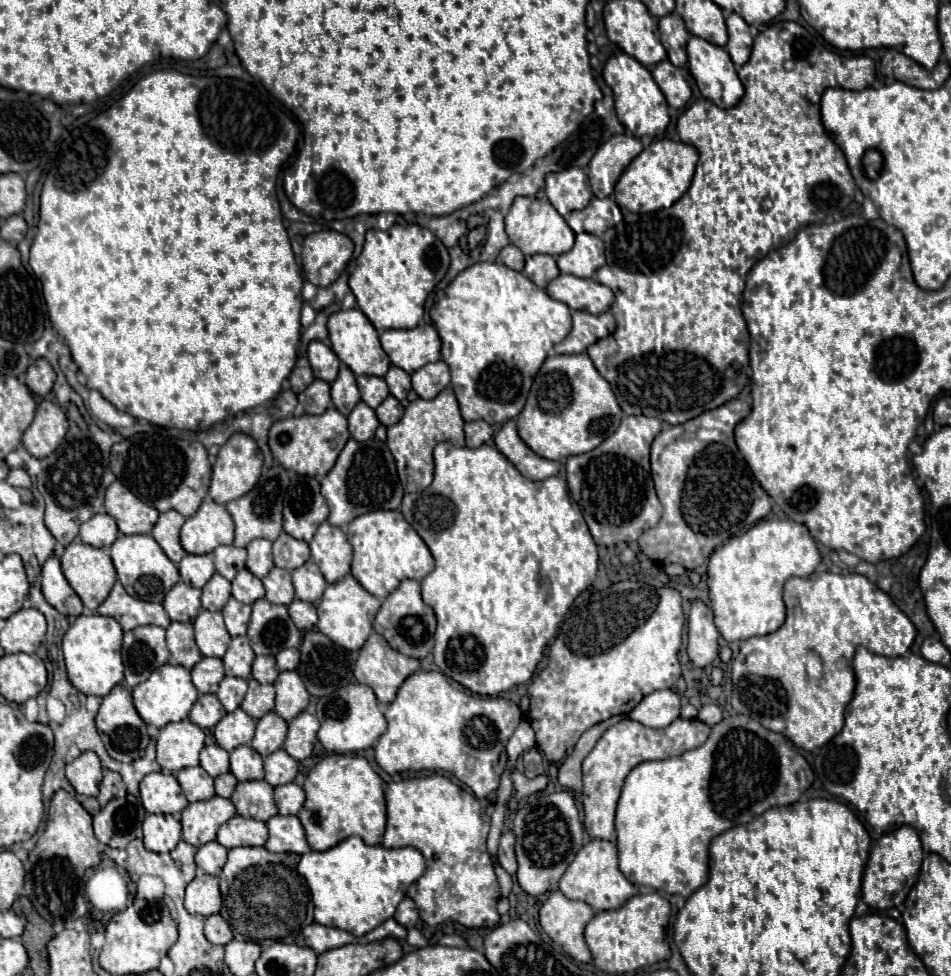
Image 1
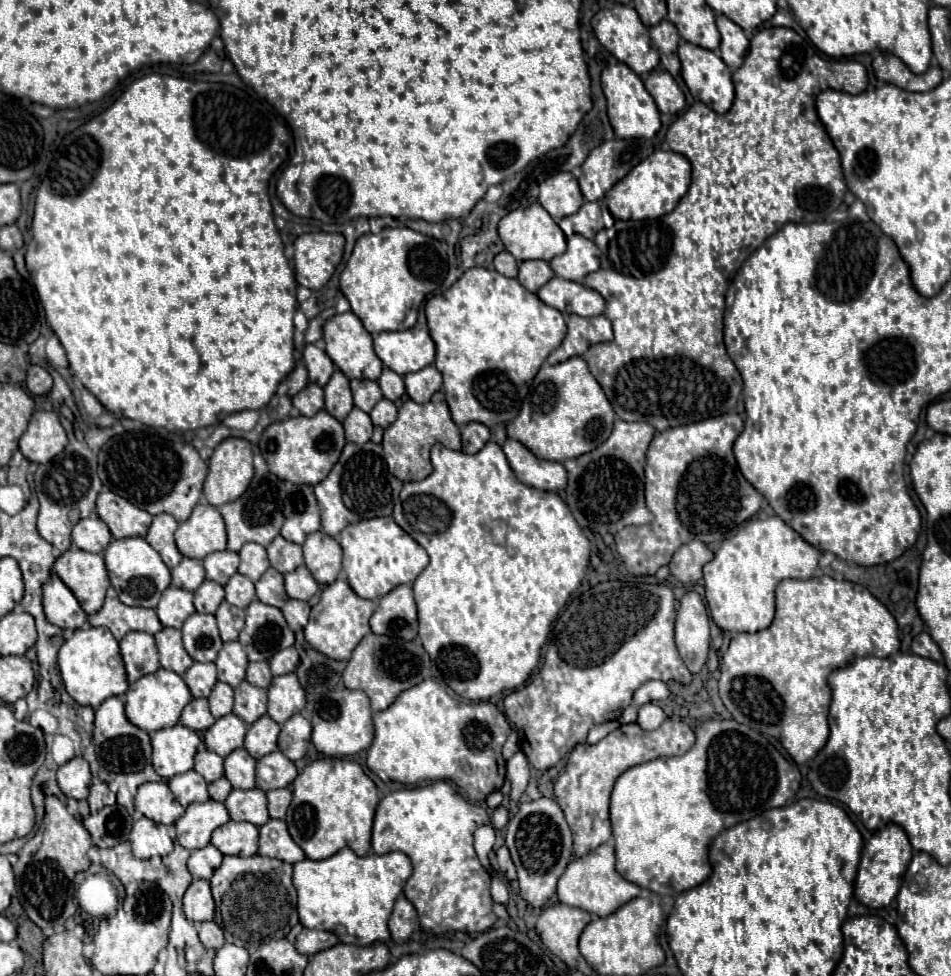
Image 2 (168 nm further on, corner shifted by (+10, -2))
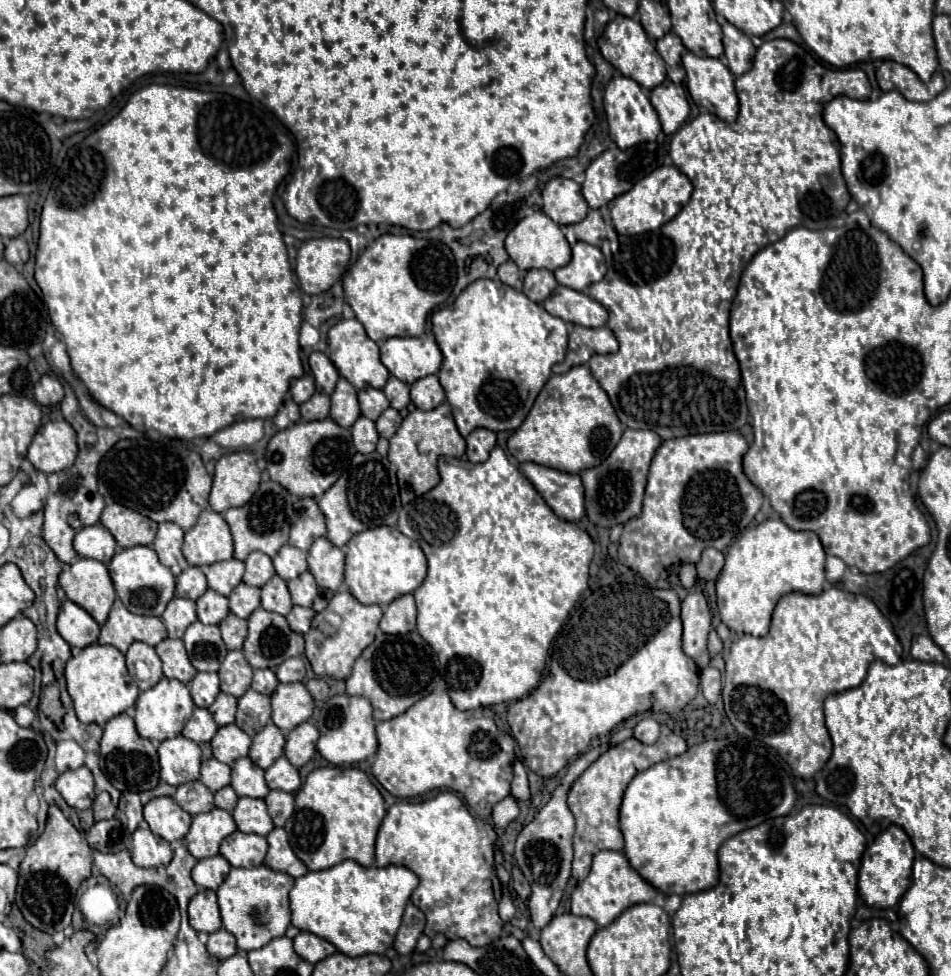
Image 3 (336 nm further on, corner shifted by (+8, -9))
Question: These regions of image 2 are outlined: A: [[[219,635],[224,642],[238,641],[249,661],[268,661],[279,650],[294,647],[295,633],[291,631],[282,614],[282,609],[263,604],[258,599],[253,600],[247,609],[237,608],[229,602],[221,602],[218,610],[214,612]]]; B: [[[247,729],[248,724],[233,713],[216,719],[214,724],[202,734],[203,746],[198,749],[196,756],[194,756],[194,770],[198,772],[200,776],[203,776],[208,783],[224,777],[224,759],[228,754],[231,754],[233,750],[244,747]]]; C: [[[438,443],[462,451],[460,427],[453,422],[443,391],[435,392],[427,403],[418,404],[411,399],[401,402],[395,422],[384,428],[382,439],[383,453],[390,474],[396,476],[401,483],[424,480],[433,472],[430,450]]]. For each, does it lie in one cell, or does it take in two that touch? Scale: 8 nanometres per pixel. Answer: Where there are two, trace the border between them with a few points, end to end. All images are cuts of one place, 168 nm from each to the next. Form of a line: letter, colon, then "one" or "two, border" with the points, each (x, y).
A: two, border (244, 609), (244, 623), (237, 636), (238, 640)
B: two, border (203, 746), (214, 751), (223, 759)
C: one

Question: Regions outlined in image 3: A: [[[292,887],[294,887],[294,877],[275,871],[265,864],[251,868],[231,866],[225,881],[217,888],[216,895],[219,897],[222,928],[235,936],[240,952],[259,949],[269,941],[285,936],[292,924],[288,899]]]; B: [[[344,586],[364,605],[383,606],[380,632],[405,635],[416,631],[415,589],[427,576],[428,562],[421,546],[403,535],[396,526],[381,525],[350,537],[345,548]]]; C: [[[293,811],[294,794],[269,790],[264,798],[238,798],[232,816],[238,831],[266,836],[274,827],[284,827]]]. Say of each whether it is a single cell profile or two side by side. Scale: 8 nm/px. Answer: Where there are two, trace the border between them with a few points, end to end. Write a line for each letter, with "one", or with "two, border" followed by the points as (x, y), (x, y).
A: one
B: two, border (411, 594), (401, 594), (382, 605)
C: two, border (264, 798), (268, 815), (274, 826)

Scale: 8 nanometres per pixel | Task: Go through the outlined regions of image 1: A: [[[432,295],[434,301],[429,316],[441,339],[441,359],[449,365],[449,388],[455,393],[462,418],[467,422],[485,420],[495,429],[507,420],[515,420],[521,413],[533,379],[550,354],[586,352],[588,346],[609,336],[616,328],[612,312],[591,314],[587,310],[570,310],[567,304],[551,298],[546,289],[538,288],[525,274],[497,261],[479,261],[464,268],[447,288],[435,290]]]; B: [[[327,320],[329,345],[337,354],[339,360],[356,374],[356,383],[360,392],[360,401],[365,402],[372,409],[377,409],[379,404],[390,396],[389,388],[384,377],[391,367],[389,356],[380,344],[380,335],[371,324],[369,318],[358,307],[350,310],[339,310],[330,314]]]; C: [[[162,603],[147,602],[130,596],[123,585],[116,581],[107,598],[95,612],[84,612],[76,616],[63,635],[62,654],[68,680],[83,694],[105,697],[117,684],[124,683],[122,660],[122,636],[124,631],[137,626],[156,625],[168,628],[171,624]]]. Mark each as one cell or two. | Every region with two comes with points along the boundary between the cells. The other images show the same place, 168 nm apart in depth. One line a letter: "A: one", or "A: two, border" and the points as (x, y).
A: two, border (571, 310), (570, 329), (564, 338), (553, 347), (553, 351)
B: two, border (356, 376), (365, 374), (383, 377)
C: two, border (94, 612), (111, 616), (123, 631)

